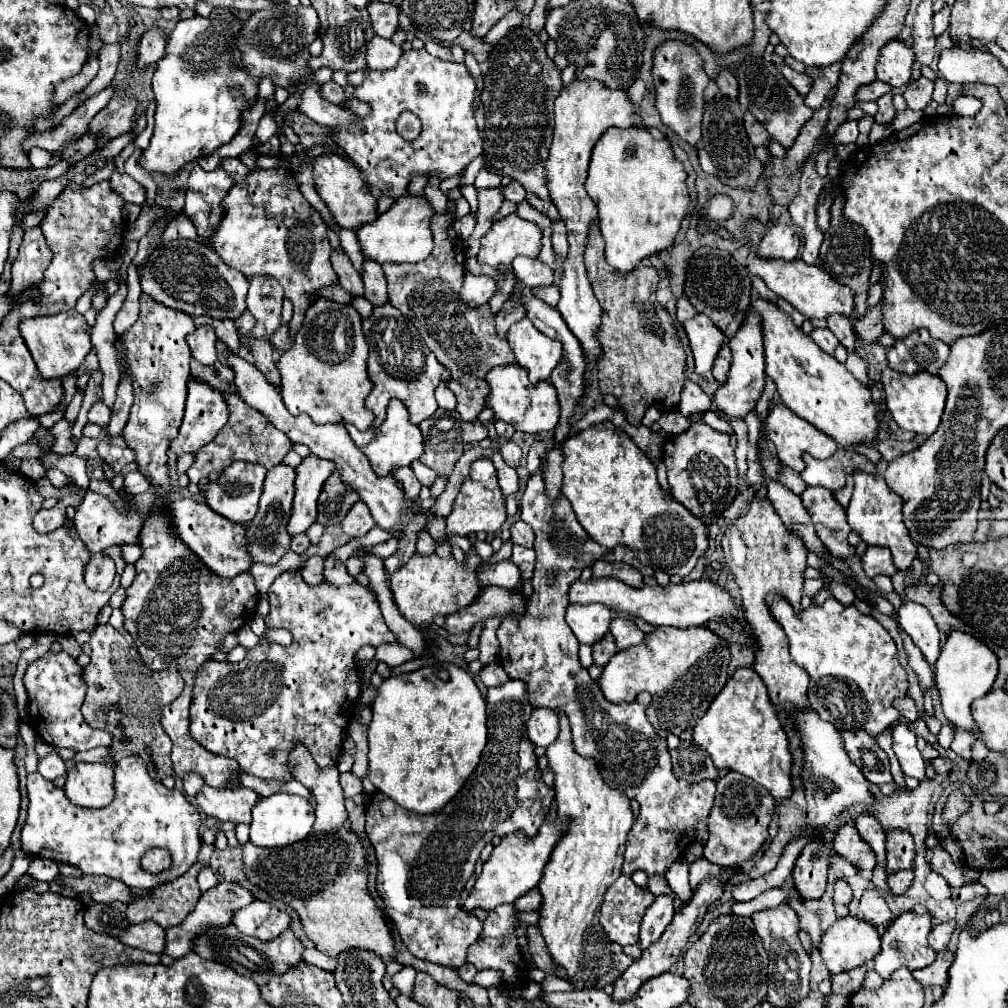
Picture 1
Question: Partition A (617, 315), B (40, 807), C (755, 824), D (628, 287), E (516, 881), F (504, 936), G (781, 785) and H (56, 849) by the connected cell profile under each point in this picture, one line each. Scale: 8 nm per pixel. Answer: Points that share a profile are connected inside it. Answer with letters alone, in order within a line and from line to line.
A D
B H
C
E
F
G

